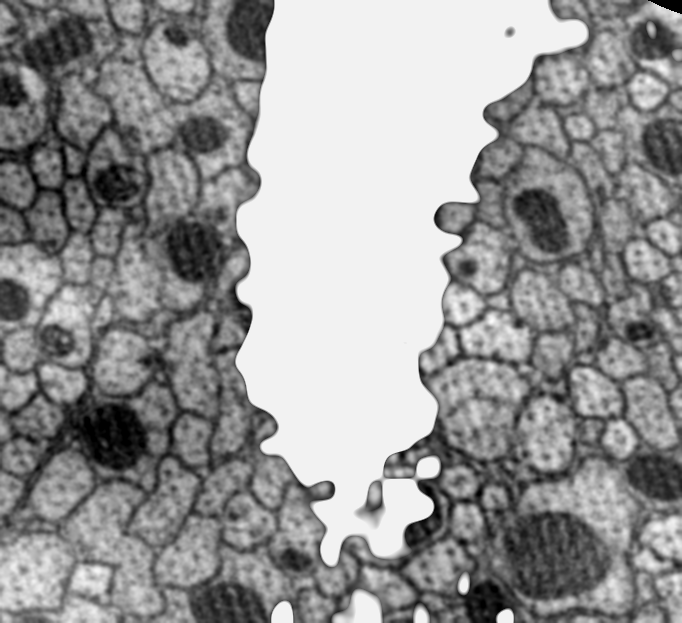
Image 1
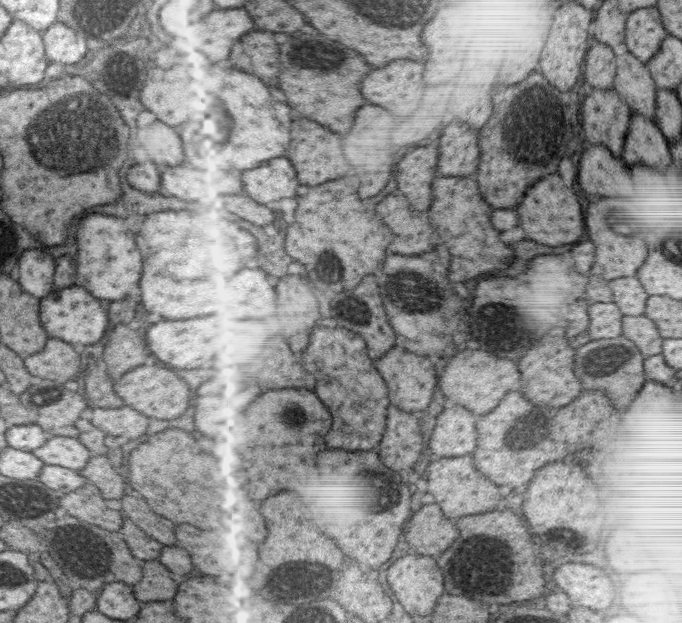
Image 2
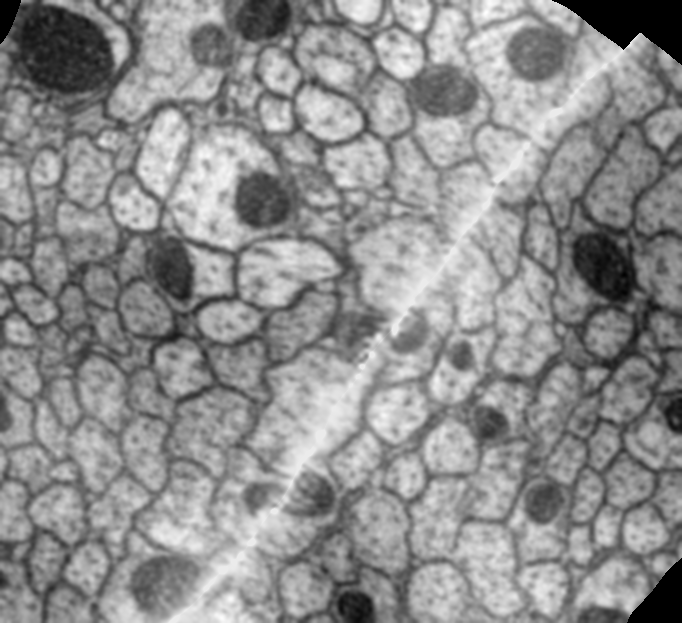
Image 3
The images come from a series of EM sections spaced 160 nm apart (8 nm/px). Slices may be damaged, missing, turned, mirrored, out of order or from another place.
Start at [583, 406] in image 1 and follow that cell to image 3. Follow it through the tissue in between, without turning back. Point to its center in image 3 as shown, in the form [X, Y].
[132, 208]

